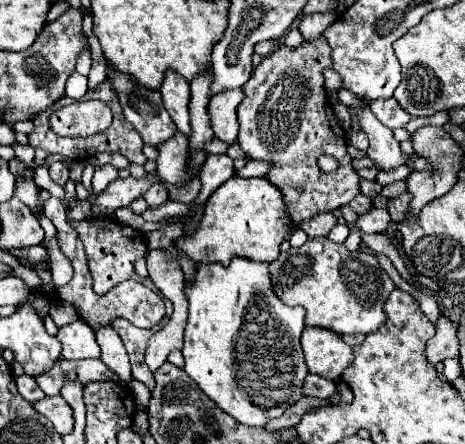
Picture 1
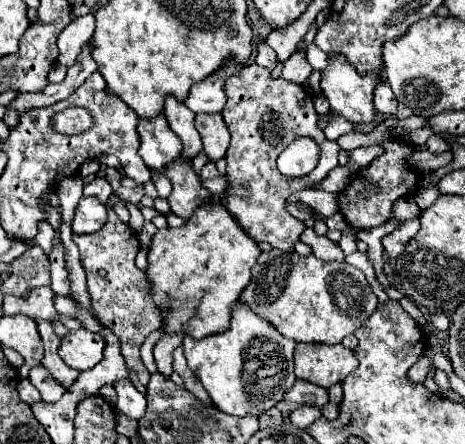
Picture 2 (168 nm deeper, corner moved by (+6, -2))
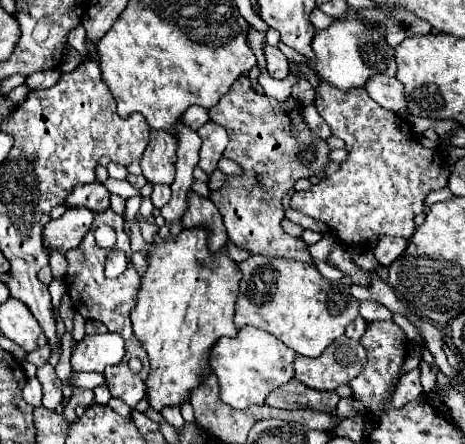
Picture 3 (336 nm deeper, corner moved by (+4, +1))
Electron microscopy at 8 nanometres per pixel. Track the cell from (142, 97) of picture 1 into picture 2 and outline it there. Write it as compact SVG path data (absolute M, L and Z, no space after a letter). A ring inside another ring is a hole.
M164 114L154 118L140 118L136 130L140 134L138 154L152 170L162 172L162 168L182 152L182 142L168 128Z

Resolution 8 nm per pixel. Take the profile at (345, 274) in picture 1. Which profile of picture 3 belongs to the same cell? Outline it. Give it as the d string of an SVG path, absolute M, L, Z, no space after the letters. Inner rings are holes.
M248 257L238 265L238 269L242 271L242 281L240 281L240 293L236 301L236 319L234 319L236 327L242 329L246 325L252 325L264 329L276 335L298 355L318 357L336 337L344 335L346 325L358 317L358 301L348 293L346 283L326 281L316 267L296 263L296 261L276 259L276 257Z

